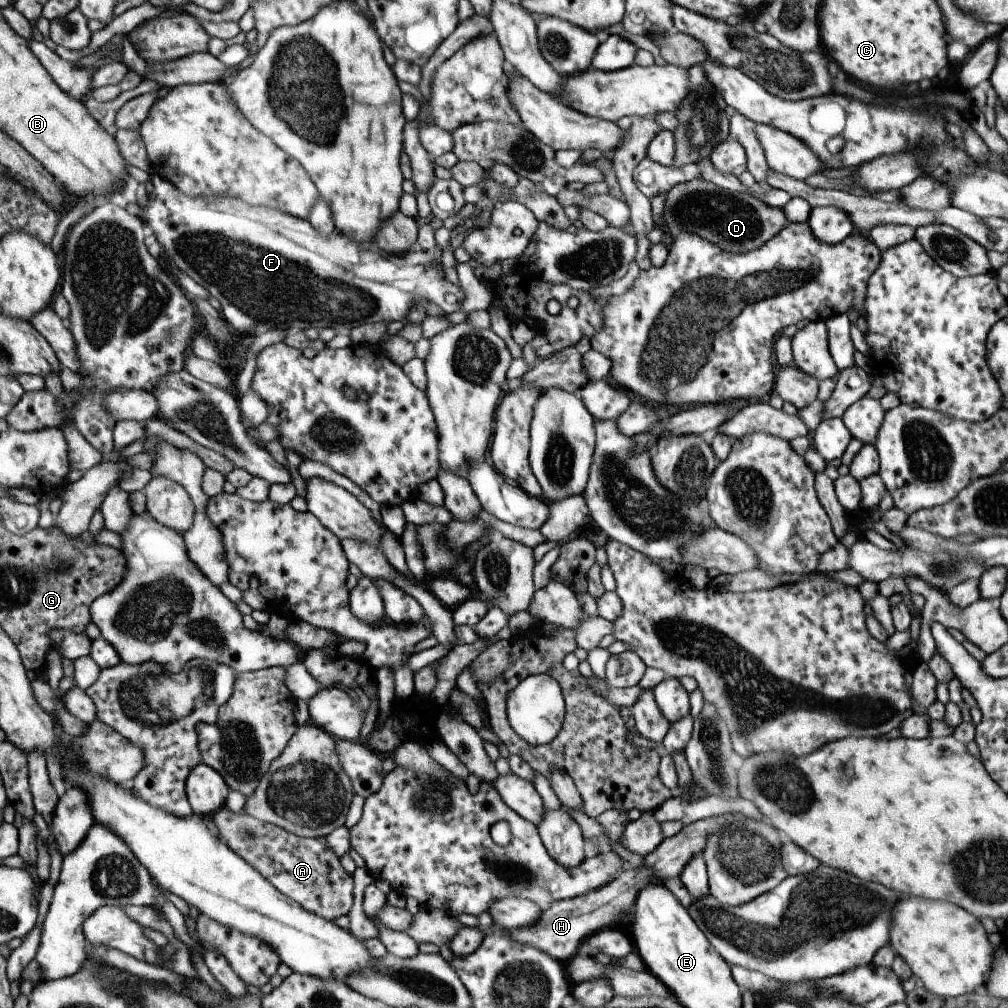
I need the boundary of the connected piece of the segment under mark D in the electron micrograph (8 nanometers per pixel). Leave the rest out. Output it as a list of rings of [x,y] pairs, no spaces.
[[[701,178],[670,188],[664,194],[661,218],[673,239],[682,233],[689,233],[713,243],[730,255],[740,255],[759,248],[787,224],[780,208],[770,207],[745,193],[721,190]]]

